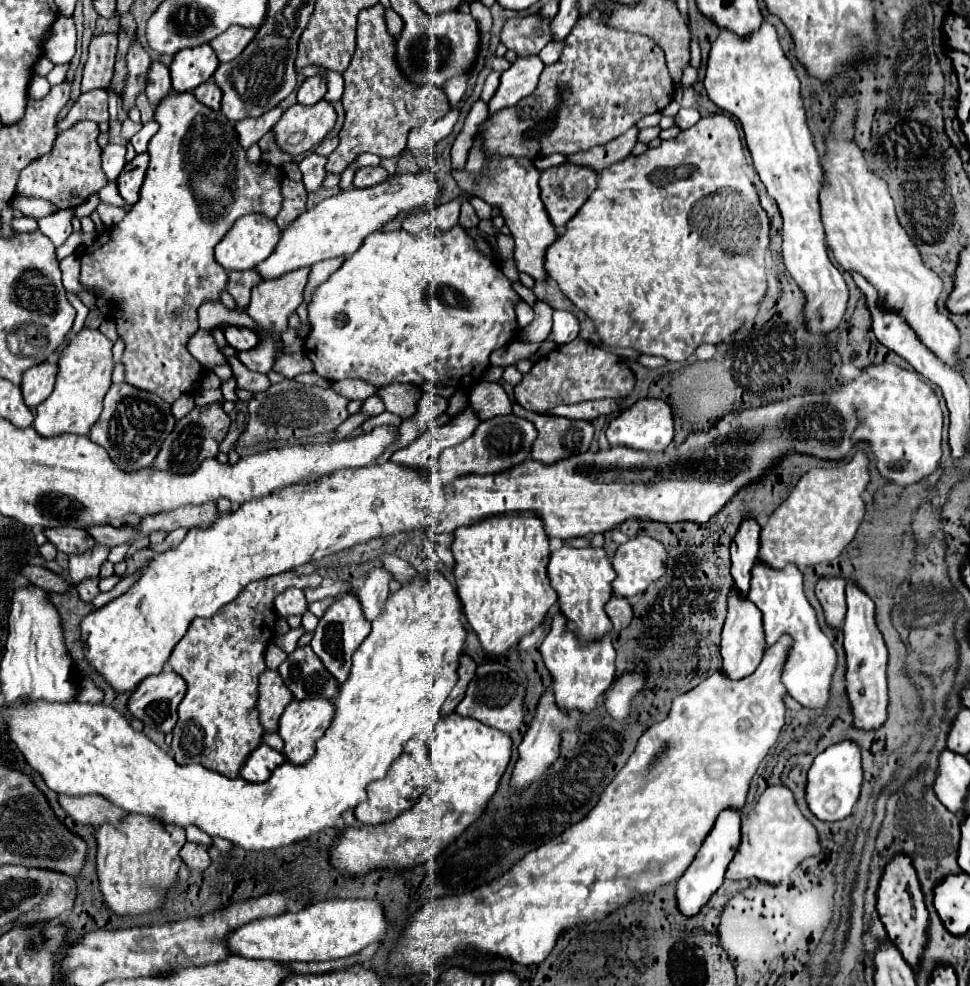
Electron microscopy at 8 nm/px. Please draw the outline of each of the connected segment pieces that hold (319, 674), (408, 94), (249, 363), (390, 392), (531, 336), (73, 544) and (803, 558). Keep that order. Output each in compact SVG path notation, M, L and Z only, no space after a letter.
M310 645L296 647L294 653L278 667L286 687L292 691L294 699L314 699L328 697L332 699L338 691L338 683L328 675L326 667L320 663Z
M380 3L376 7L360 11L356 29L356 51L350 67L342 75L342 105L346 111L346 121L342 131L338 133L340 145L328 157L326 171L330 173L342 173L348 163L352 163L360 153L374 153L378 157L400 155L412 129L434 123L450 111L448 97L442 87L418 87L416 83L408 83L408 79L404 79L396 63L396 39L386 29L384 7Z
M262 337L260 345L256 349L252 349L252 351L240 351L236 357L250 371L270 373L272 371L272 363L276 359L276 341L268 339L268 337Z
M394 383L394 385L382 387L378 391L378 395L382 397L382 401L386 405L386 411L396 413L402 419L408 419L416 413L416 407L418 407L420 397L422 397L422 389L416 387L416 385Z
M538 301L534 305L534 313L534 321L518 333L518 341L522 343L542 343L552 331L552 307L544 301Z
M46 527L42 533L58 551L64 551L66 555L84 553L94 545L94 539L90 539L84 529L76 527Z
M858 451L844 467L808 471L762 527L756 561L774 569L782 569L786 563L808 567L836 559L854 539L864 517L864 501L860 495L868 481L868 459L864 451Z

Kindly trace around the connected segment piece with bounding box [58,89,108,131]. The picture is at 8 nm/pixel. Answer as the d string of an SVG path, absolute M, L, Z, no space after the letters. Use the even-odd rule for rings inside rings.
M90 91L90 93L82 93L76 103L72 105L72 109L68 111L64 121L58 121L60 131L70 129L76 121L108 121L108 93L102 91Z

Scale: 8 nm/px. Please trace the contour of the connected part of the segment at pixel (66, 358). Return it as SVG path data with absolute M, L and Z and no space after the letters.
M82 329L74 335L58 361L58 377L52 395L36 407L32 423L34 431L40 437L58 437L64 433L90 435L92 425L100 417L102 399L112 383L112 367L112 341L108 341L98 329Z

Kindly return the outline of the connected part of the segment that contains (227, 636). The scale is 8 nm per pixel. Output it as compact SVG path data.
M296 571L272 575L270 579L252 581L232 603L224 605L216 615L210 619L194 619L186 631L186 635L180 639L180 643L174 647L168 663L170 667L184 677L188 683L186 697L182 699L178 707L178 723L174 727L174 739L172 739L172 751L174 761L178 765L190 765L190 763L202 763L202 767L212 769L220 775L226 775L230 779L236 779L240 775L240 767L248 759L248 755L260 747L264 729L255 709L258 700L259 675L267 667L264 663L264 651L270 639L276 633L276 613L274 613L274 597L282 593L288 587L318 587L322 583L322 577L318 573L300 575Z

